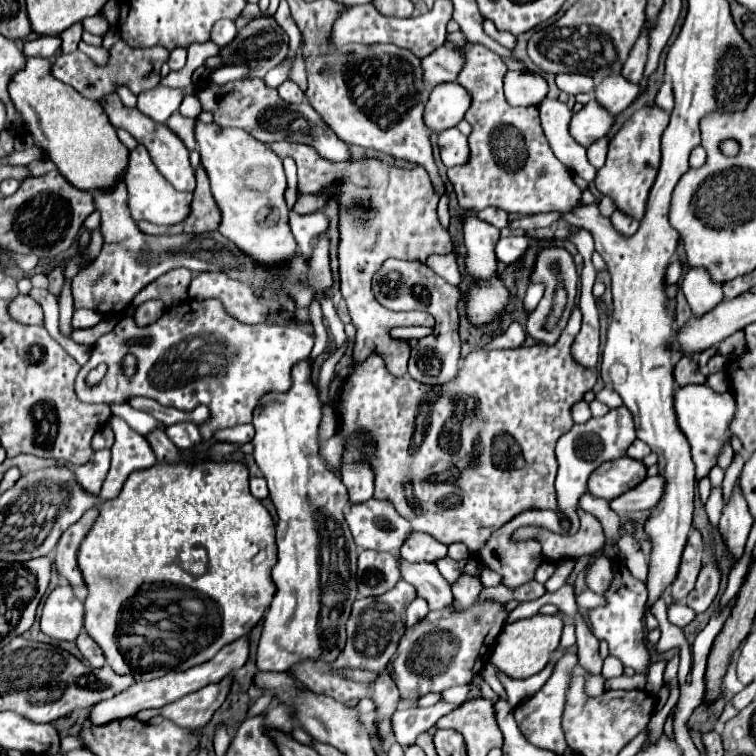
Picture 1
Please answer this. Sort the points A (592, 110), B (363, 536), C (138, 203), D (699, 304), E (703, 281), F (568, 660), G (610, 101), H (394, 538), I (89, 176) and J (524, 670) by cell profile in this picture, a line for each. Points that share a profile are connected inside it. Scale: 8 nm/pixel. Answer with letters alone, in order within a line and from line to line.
A
B H
C
D E
F
G
I
J

